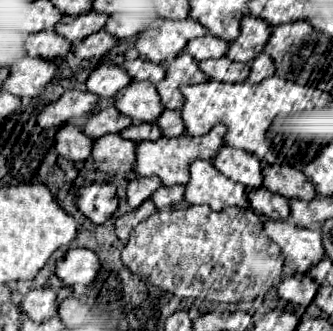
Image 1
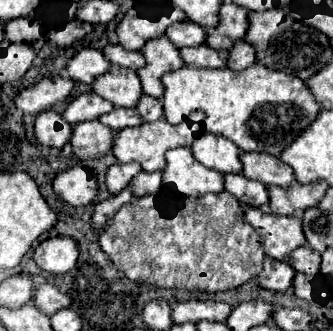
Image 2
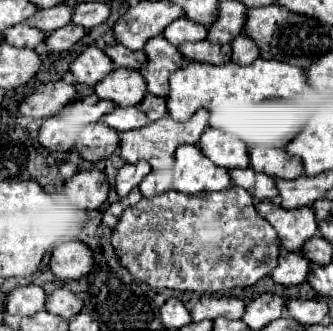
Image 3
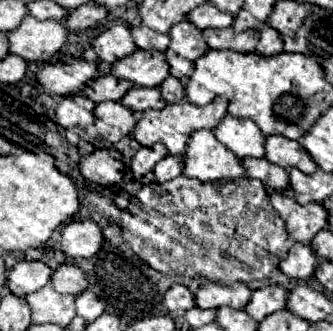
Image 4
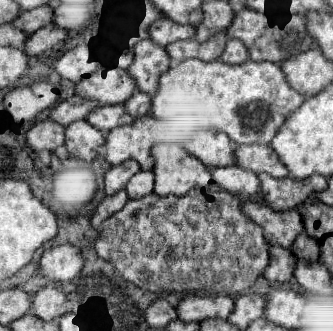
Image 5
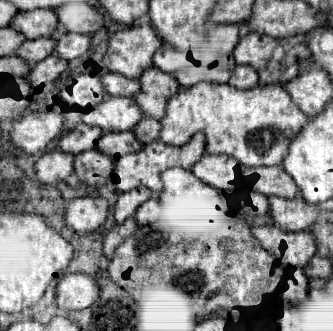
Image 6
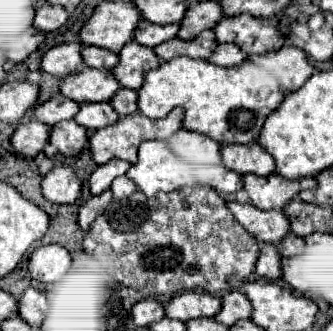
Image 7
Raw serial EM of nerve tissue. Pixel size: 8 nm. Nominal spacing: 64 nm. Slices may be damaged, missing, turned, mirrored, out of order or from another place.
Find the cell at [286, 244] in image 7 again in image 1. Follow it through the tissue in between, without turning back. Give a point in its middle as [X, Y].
[326, 274]

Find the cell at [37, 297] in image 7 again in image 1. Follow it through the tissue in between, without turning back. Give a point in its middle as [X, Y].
[73, 313]

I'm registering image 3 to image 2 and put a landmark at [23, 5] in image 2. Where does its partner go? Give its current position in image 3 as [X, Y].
[29, 12]

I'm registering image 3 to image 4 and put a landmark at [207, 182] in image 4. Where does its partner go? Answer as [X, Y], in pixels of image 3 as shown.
[187, 195]

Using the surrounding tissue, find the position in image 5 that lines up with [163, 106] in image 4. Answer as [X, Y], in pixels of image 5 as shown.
[138, 123]

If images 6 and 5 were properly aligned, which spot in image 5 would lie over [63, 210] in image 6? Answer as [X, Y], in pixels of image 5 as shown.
[45, 181]

